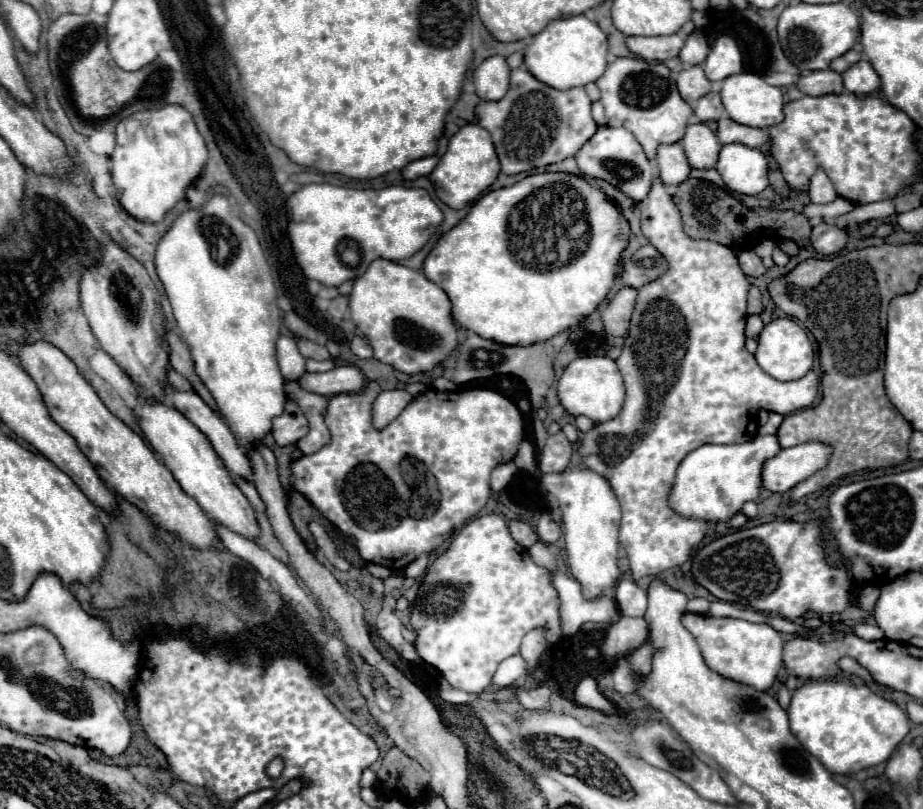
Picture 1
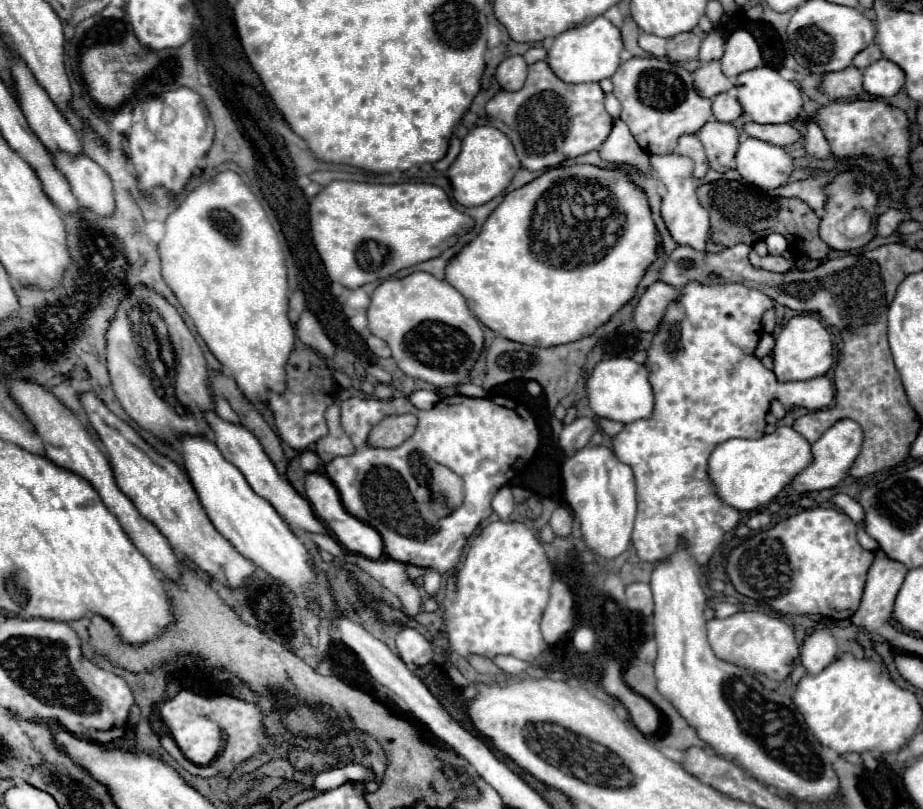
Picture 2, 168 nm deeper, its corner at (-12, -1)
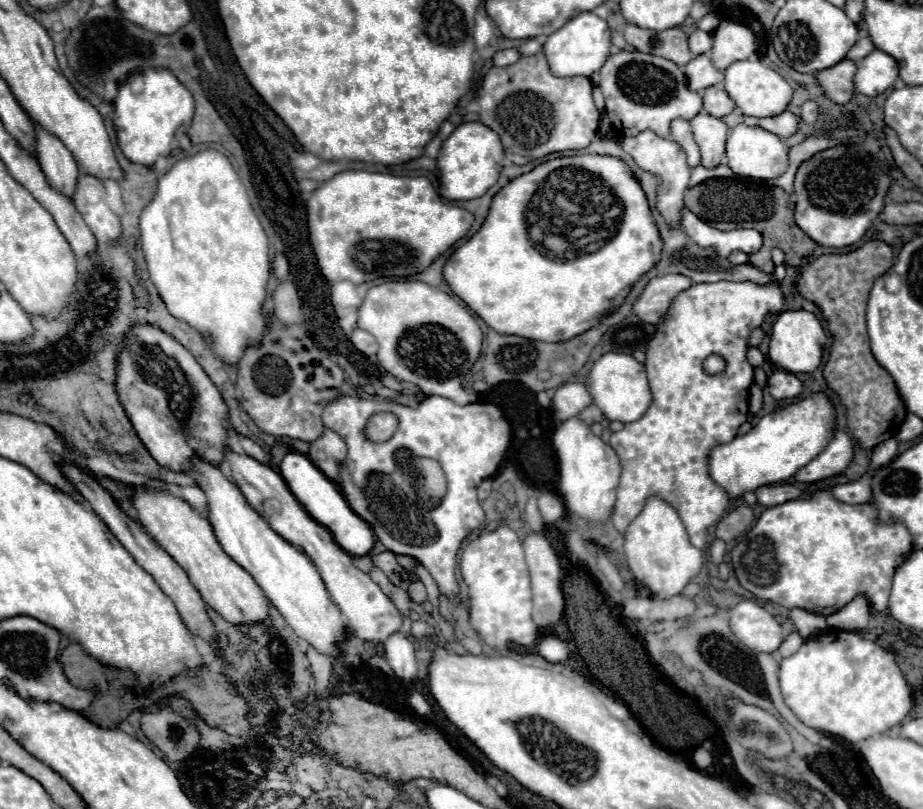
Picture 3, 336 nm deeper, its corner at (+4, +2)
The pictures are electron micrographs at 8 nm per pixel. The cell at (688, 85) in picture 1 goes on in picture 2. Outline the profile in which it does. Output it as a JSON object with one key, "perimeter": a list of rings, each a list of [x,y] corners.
{"perimeter":[[[718,60],[702,64],[692,76],[694,76],[696,92],[700,92],[700,96],[704,98],[714,98],[716,94],[728,92],[732,88],[732,82],[728,76],[724,76]]]}

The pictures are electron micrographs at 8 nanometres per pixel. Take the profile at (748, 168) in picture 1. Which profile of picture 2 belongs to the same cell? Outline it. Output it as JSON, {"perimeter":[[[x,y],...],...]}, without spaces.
{"perimeter":[[[750,136],[740,142],[736,152],[736,170],[746,182],[764,190],[774,190],[788,182],[794,166],[792,158],[782,146],[774,146]]]}

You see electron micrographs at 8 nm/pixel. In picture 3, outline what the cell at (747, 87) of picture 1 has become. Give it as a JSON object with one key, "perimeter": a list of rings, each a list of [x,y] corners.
{"perimeter":[[[736,61],[732,63],[726,71],[724,71],[724,89],[726,93],[732,97],[732,101],[736,103],[736,107],[748,115],[748,117],[772,117],[772,115],[780,115],[786,105],[792,99],[792,87],[770,67],[764,67],[760,61]]]}

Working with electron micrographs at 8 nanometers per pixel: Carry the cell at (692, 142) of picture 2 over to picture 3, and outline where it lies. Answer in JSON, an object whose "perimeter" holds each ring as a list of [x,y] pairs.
{"perimeter":[[[684,119],[672,121],[670,131],[672,131],[672,139],[686,151],[686,155],[688,155],[688,165],[690,165],[690,167],[700,165],[700,151],[698,151],[698,145],[696,145],[694,137],[692,137],[692,131],[690,131],[688,121],[684,121]]]}

